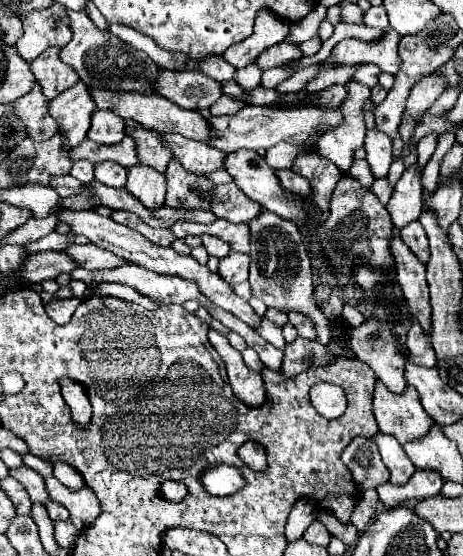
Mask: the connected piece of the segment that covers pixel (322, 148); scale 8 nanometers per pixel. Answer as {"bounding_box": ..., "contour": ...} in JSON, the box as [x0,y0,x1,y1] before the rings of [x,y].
{"bounding_box":[316,82,370,174],"contour":[[[348,82],[348,96],[342,106],[346,122],[342,122],[342,126],[338,126],[334,132],[322,134],[316,142],[318,154],[334,162],[344,174],[354,162],[354,150],[364,146],[366,124],[360,110],[366,98],[370,98],[370,88],[358,82]]]}

